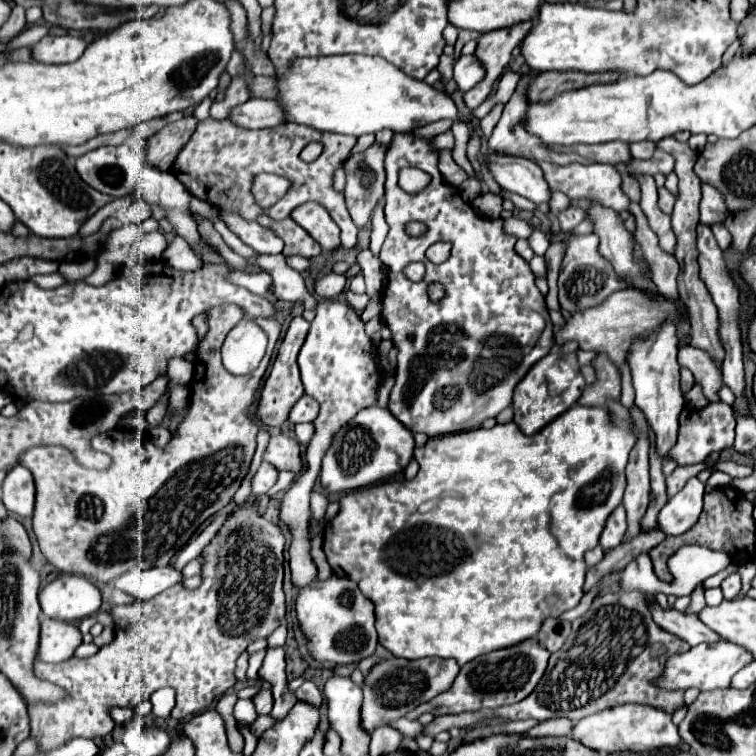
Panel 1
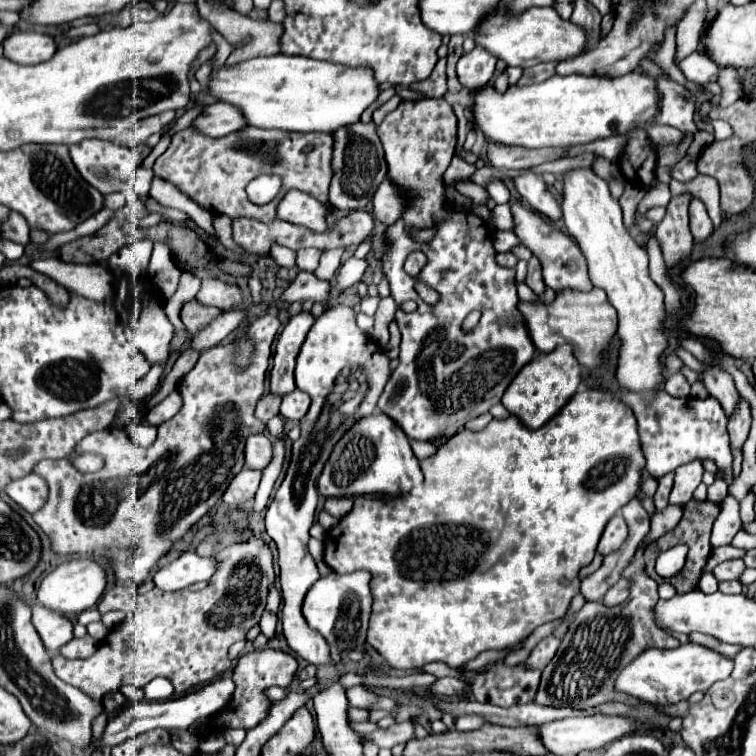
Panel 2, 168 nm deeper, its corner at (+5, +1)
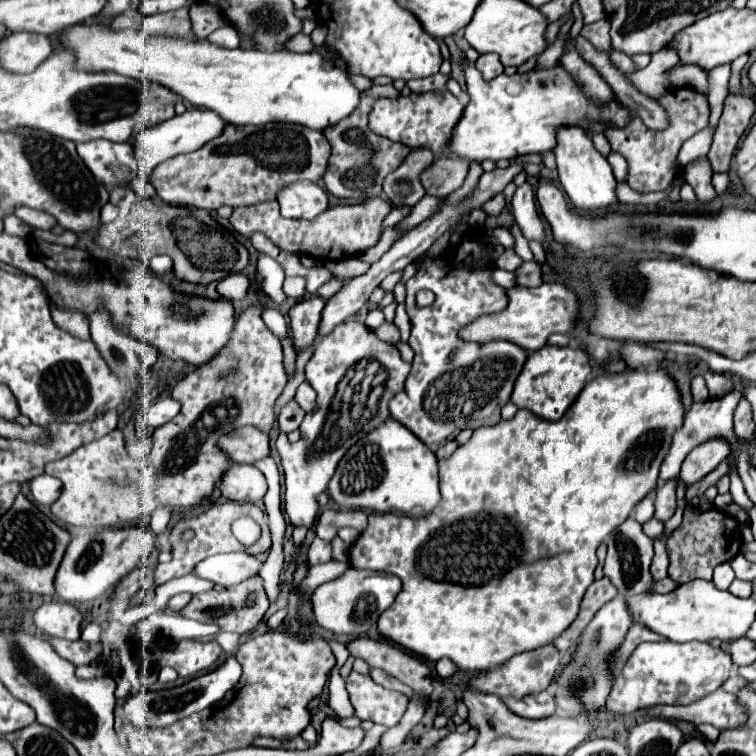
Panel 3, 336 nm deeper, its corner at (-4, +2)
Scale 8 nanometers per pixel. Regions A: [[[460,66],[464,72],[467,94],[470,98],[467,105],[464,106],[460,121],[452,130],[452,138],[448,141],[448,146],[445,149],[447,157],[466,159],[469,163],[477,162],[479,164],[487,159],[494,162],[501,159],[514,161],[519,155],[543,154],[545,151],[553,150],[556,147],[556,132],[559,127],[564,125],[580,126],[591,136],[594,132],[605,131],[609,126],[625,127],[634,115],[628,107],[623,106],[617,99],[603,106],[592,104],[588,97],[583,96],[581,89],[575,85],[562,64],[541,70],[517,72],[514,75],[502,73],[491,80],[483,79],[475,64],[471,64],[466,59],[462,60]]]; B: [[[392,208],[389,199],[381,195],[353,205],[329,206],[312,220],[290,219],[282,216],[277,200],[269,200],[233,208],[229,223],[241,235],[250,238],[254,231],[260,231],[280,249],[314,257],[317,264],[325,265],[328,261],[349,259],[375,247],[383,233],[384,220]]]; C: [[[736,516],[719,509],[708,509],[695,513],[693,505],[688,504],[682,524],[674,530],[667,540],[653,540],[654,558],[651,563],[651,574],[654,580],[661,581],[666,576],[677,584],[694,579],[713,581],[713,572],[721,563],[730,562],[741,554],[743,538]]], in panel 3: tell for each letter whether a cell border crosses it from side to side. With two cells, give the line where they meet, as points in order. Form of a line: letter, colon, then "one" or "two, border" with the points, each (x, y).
A: one
B: one
C: two, border (665, 540), (669, 558), (666, 570), (667, 575)

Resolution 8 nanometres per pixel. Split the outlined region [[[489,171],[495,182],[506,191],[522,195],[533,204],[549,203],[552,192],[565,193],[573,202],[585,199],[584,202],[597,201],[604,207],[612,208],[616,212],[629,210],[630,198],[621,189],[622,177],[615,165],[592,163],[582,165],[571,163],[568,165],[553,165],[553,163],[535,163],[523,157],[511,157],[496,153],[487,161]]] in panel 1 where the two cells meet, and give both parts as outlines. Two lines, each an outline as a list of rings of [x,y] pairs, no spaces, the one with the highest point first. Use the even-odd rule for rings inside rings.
[[[496,153],[487,161],[487,164],[495,182],[504,190],[516,193],[516,195],[522,195],[522,197],[529,199],[536,205],[550,202],[552,192],[539,163],[529,161],[523,157],[511,157]]]
[[[541,162],[543,175],[550,186],[551,192],[559,191],[565,193],[573,202],[580,202],[576,199],[585,199],[584,202],[597,201],[604,207],[612,208],[616,212],[629,210],[630,198],[621,189],[622,177],[615,165],[592,163],[582,165],[571,163],[568,165],[553,165],[553,163]]]

